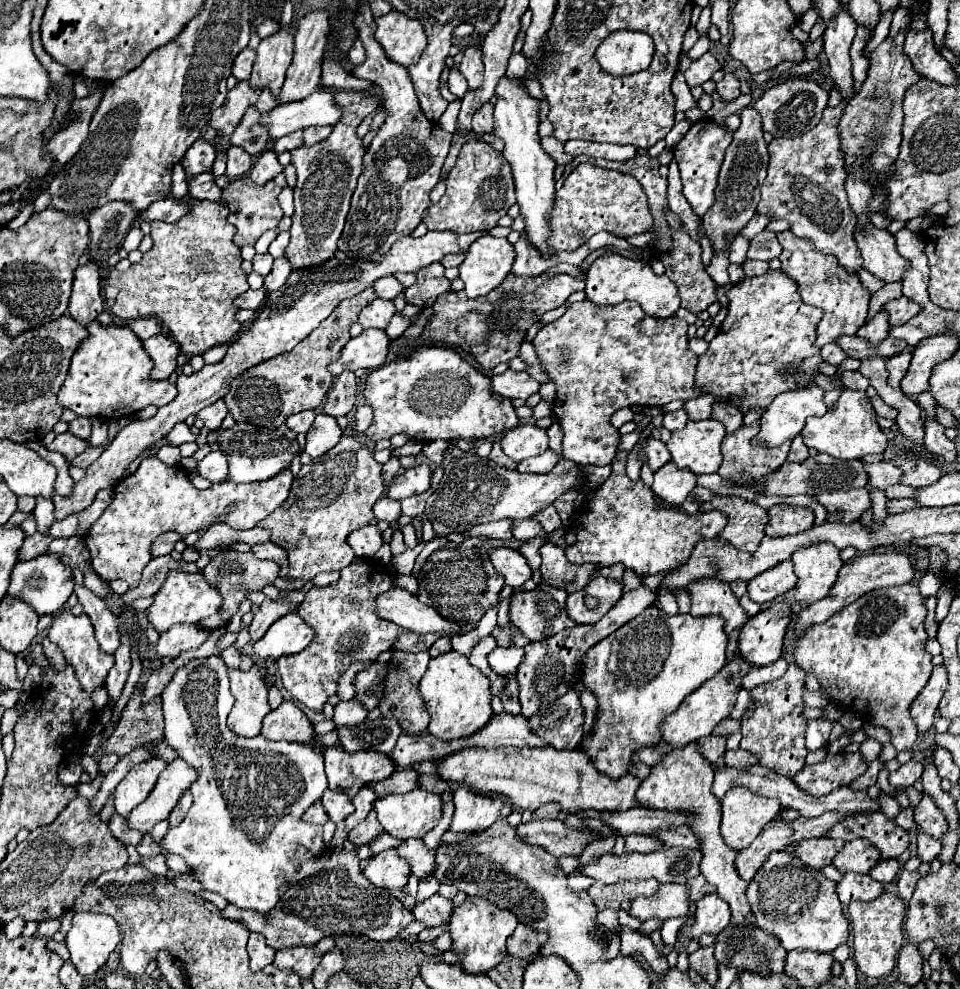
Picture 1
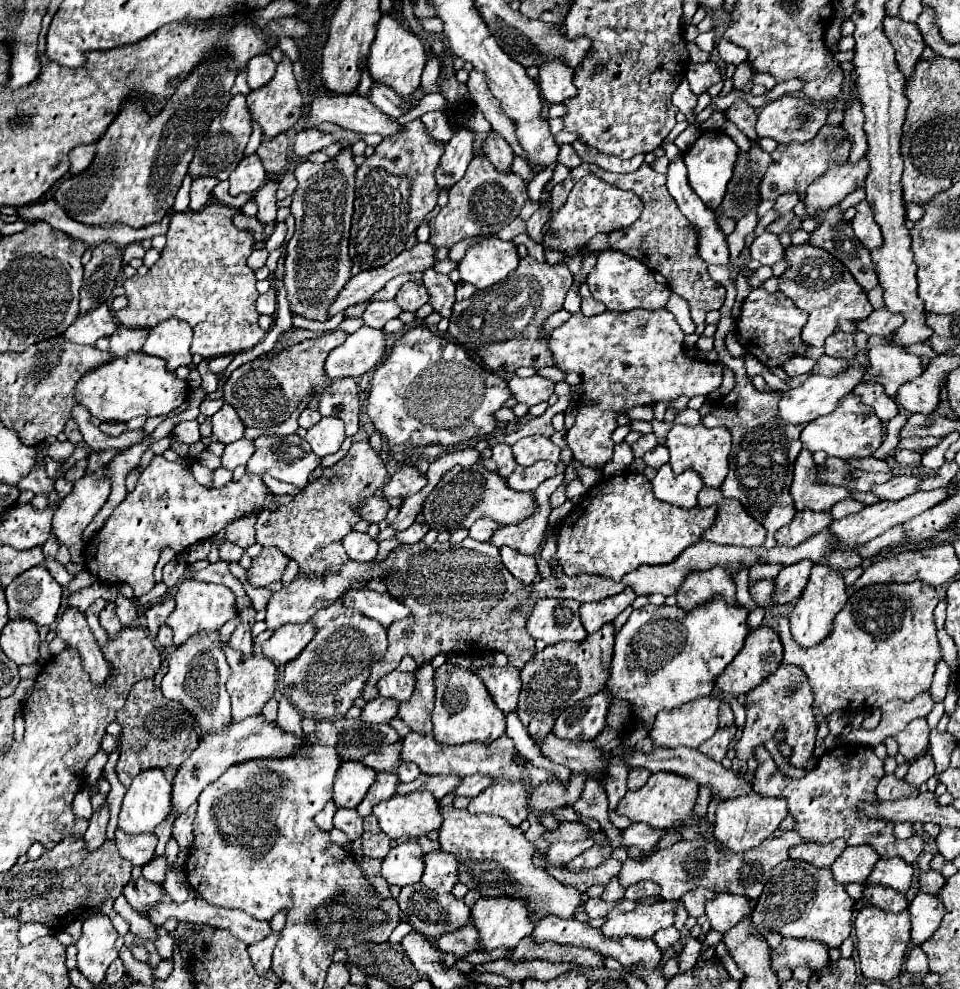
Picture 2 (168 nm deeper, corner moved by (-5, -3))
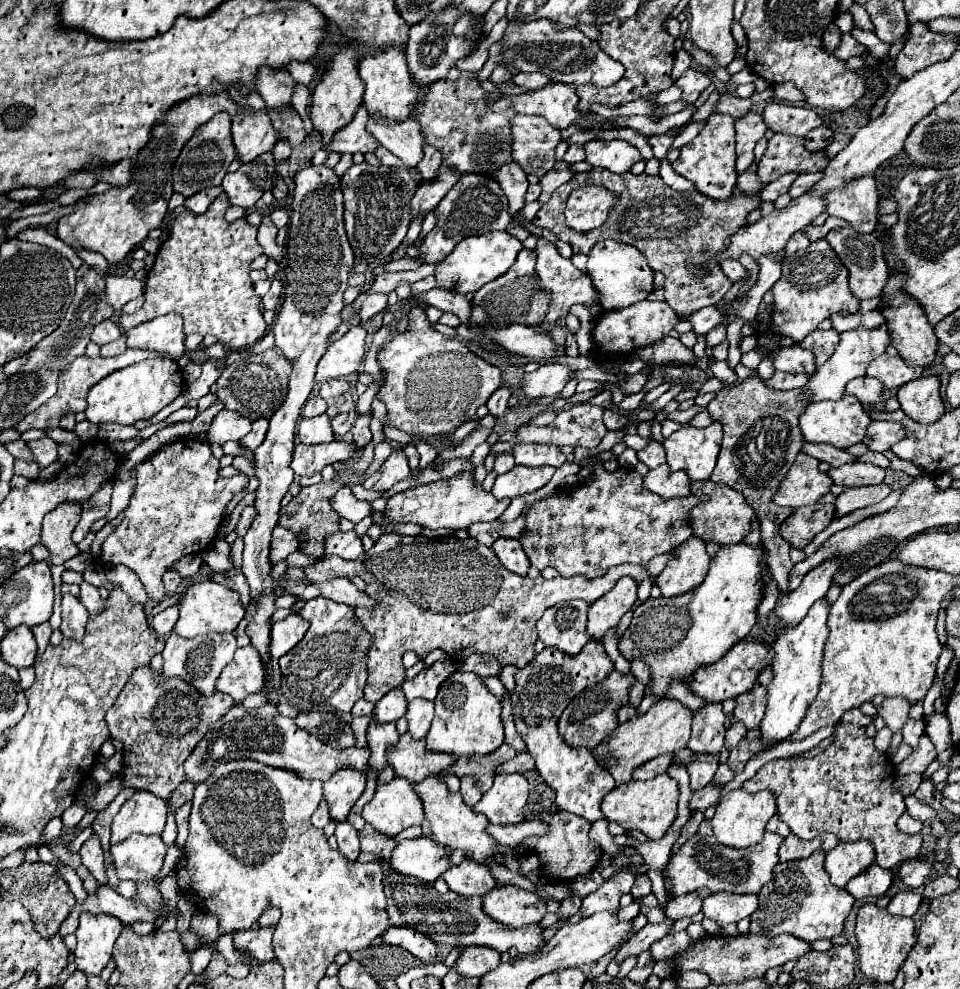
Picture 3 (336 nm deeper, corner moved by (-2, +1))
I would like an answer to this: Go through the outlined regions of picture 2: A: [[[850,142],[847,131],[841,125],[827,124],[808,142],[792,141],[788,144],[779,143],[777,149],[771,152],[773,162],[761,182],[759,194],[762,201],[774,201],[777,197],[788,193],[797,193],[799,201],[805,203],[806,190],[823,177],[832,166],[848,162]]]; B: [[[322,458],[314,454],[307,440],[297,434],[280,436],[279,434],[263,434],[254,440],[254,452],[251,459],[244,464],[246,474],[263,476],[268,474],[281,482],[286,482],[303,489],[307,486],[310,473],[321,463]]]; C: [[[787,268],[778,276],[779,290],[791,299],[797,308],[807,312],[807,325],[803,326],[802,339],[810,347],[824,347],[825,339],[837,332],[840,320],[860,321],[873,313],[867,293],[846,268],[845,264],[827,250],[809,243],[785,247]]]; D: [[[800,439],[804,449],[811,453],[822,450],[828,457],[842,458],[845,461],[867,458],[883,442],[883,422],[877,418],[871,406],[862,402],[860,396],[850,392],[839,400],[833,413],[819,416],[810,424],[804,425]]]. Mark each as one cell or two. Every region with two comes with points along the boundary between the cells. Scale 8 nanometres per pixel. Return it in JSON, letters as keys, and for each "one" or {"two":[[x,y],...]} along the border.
{"A":"one","B":"one","C":"one","D":"one"}

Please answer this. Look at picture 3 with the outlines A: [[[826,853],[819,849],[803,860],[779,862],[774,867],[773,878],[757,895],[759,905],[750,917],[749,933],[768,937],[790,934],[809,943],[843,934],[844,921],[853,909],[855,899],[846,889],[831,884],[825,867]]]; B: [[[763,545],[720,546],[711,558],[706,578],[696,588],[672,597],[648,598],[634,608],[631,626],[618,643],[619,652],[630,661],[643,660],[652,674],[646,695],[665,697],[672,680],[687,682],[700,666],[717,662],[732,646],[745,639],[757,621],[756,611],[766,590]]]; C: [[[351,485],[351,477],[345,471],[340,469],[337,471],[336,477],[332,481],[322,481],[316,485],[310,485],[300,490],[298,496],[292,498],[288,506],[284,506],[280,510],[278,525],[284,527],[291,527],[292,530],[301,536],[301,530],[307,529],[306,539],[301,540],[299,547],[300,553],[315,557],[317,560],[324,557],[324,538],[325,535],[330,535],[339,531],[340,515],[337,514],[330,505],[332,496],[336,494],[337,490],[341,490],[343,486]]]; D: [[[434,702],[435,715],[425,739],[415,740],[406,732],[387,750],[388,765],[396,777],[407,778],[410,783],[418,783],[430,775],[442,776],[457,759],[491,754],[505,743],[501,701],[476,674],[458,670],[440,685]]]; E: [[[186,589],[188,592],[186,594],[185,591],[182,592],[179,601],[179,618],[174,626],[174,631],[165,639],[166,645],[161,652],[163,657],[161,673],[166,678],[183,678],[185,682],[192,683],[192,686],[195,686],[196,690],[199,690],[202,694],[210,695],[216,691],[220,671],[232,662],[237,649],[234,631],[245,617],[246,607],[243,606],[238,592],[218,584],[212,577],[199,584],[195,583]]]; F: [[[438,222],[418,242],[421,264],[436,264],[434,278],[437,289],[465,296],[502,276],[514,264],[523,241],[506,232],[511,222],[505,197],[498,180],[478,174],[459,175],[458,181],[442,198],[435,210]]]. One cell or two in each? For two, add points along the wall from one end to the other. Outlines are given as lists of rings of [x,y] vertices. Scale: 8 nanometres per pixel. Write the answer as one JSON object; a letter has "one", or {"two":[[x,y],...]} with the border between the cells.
{"A":"one","B":"one","C":"one","D":{"two":[[425,739],[424,746],[428,750],[451,754],[456,759]]},"E":{"two":[[173,633],[175,632],[187,638],[209,632],[233,633]]},"F":{"two":[[505,231],[493,230],[465,237],[439,263]]}}

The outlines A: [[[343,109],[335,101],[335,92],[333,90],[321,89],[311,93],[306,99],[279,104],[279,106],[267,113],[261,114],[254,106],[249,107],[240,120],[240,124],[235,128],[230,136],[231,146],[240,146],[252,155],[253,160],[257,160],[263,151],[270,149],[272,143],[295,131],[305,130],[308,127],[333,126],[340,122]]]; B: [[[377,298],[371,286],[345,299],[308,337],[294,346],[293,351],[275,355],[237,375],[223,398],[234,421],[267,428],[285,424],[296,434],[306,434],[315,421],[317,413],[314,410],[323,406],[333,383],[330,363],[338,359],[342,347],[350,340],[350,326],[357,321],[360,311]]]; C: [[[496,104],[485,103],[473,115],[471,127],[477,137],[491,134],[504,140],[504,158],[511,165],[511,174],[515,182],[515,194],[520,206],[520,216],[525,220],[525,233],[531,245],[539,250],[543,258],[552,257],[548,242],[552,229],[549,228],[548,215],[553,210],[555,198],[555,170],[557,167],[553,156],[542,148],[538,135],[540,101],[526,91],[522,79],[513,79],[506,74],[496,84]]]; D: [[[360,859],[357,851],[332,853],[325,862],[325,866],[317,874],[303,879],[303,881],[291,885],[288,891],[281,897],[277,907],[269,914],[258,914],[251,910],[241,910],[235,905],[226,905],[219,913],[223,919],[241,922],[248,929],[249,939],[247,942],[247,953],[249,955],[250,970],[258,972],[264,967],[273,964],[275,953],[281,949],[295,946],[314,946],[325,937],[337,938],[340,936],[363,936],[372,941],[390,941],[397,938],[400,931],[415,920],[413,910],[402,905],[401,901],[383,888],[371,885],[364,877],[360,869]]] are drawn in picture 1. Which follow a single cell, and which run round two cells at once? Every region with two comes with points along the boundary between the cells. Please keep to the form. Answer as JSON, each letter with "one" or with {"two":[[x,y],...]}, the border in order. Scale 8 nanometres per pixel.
{"A":{"two":[[261,114],[260,120],[269,132],[269,139],[272,142]]},"B":{"two":[[313,410],[304,409],[296,412],[285,423]]},"C":{"two":[[493,105],[494,127],[492,134]]},"D":{"two":[[249,933],[259,933],[275,951]]}}

